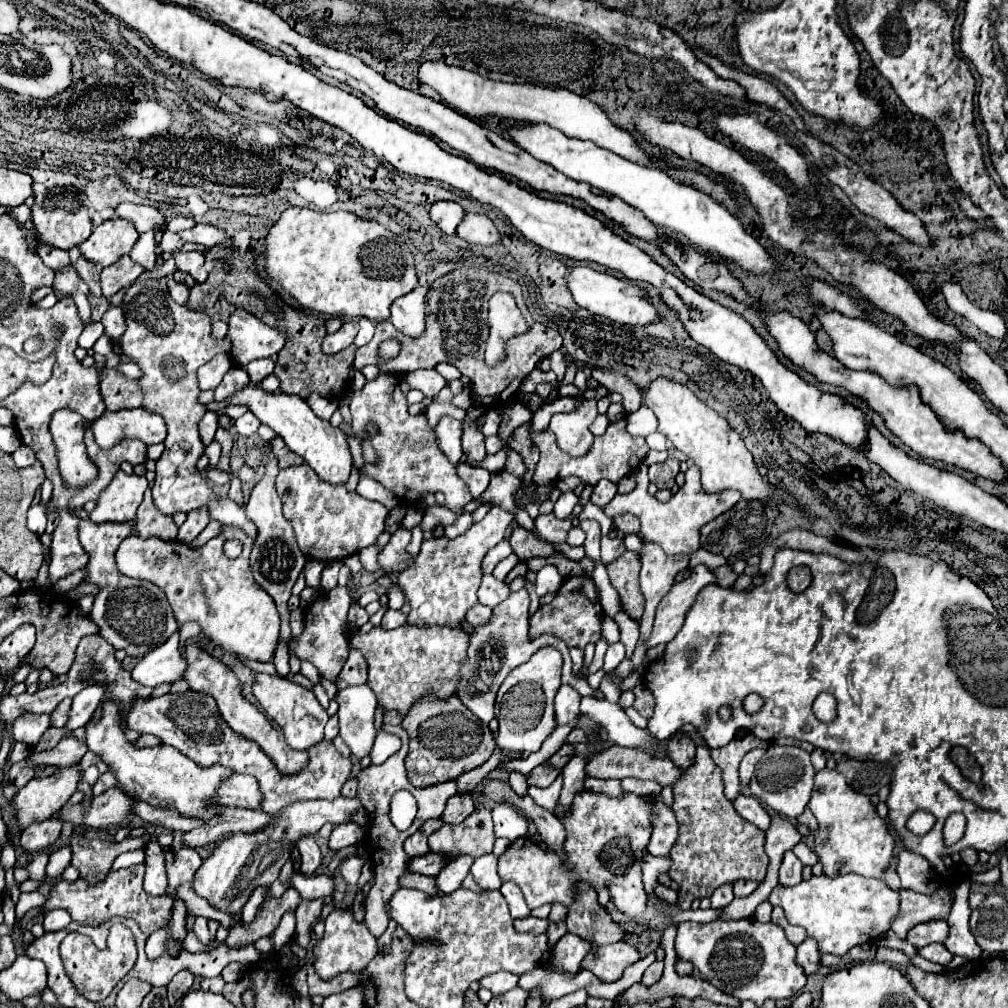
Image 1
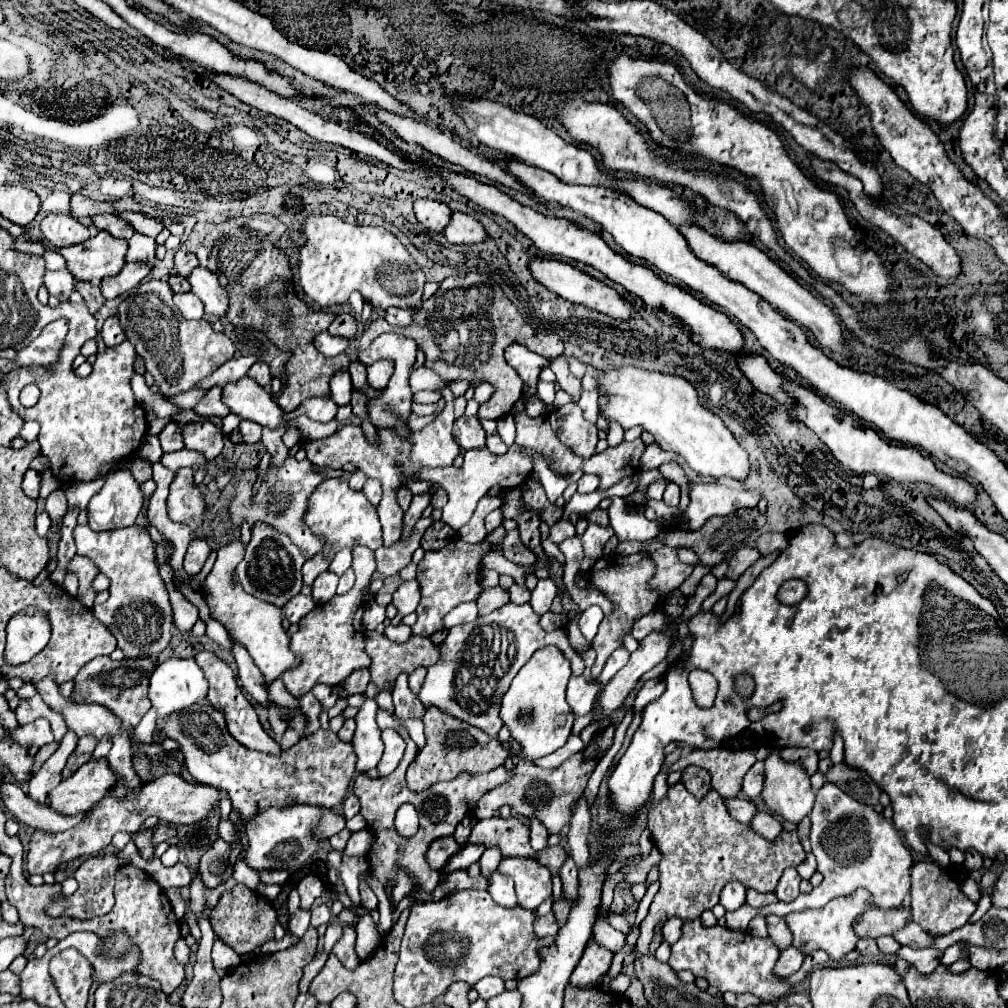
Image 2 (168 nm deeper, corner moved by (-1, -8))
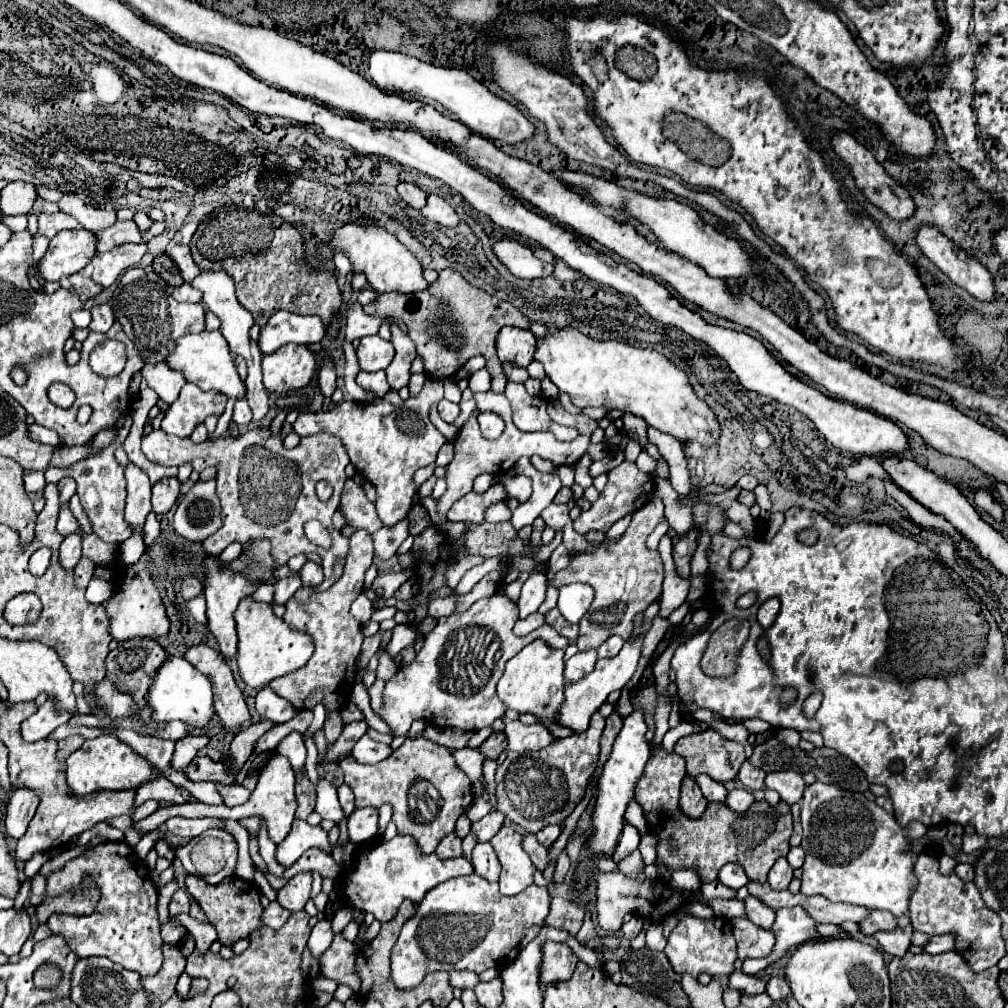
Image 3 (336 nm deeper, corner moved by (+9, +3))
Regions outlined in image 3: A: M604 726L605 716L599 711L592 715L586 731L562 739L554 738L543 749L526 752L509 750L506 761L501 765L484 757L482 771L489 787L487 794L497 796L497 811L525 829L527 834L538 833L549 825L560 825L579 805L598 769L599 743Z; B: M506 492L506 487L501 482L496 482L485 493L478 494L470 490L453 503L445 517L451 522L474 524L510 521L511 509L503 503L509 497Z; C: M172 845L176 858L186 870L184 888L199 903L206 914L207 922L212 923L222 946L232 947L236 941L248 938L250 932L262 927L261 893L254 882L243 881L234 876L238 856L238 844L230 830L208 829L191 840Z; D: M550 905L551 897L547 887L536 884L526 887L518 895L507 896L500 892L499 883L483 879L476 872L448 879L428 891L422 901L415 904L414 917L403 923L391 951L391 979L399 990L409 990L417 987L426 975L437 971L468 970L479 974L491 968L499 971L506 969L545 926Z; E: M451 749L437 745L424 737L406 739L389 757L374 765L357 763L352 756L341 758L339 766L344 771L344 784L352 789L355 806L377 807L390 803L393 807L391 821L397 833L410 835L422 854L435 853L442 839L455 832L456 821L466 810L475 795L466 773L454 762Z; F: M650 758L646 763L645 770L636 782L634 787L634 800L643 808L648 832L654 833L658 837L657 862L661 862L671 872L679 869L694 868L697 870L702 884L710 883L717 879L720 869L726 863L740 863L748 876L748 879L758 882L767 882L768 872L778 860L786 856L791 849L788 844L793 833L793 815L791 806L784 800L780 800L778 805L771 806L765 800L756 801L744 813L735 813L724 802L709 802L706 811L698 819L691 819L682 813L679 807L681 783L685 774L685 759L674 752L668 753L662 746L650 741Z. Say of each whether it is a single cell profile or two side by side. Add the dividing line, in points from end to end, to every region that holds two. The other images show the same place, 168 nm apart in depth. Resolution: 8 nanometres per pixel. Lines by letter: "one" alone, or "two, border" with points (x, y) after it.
A: two, border (497, 765), (494, 771), (496, 794)
B: two, border (502, 502), (494, 502), (484, 512), (485, 521)
C: two, border (187, 874), (195, 874), (211, 884), (216, 884), (224, 877), (233, 876)
D: one
E: one
F: one

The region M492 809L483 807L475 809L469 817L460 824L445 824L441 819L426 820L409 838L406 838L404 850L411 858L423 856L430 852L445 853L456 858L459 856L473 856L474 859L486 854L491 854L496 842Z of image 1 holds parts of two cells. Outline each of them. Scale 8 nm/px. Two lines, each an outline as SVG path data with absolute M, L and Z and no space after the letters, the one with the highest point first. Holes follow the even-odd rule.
M475 809L460 824L445 824L428 838L430 852L445 853L456 858L473 856L474 859L491 854L496 842L492 809Z
M441 819L426 820L425 823L416 830L409 838L406 838L404 850L411 858L423 856L430 851L428 838L443 826Z

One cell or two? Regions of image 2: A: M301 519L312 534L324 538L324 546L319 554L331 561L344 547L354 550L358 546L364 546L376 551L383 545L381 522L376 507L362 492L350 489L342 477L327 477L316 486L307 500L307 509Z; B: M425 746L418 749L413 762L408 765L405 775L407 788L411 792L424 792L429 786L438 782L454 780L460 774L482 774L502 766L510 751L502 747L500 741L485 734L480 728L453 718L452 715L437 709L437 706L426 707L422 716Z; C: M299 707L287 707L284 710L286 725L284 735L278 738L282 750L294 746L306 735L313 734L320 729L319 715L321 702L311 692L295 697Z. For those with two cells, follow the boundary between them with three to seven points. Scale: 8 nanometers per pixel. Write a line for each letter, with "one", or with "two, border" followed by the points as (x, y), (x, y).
A: one
B: one
C: two, border (298, 708), (308, 718), (307, 734)

